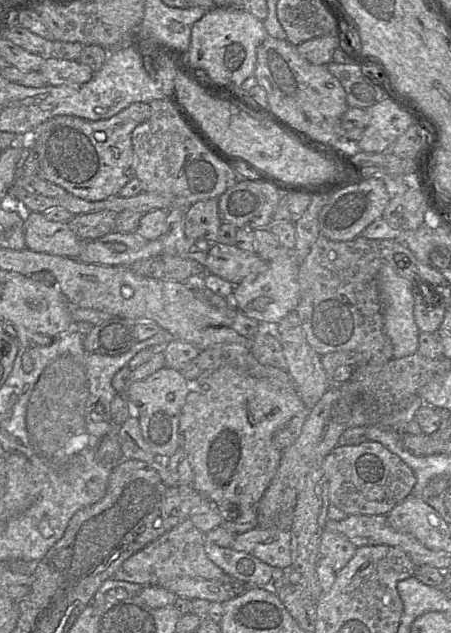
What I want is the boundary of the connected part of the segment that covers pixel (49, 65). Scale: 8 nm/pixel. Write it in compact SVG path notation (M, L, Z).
M45 56L39 72L52 86L81 85L91 80L92 69L79 61L68 61Z

